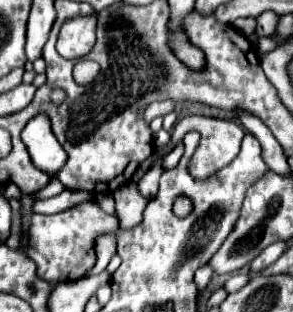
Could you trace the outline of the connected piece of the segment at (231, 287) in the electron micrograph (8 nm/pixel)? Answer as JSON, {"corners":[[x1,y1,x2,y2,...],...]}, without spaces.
{"corners":[[235,273,235,275,231,275,231,279,225,283,225,291,227,293,235,293,239,287,243,287,245,283,247,283,247,273]]}

